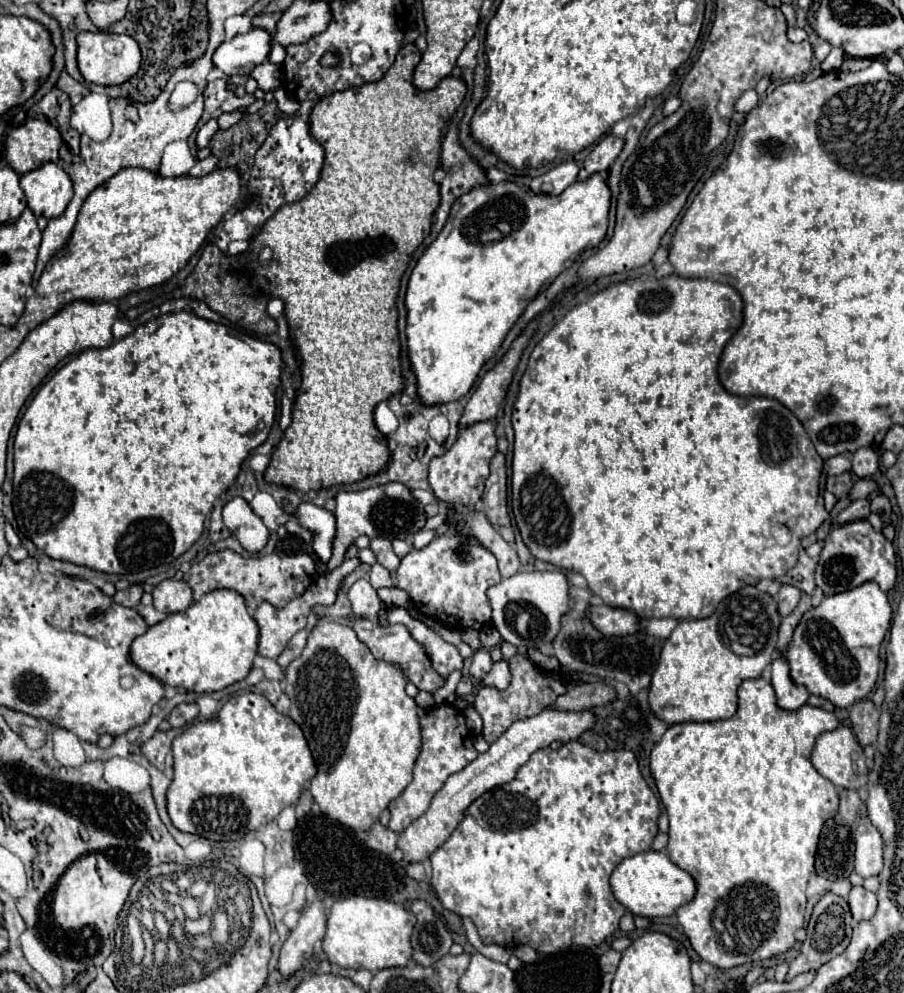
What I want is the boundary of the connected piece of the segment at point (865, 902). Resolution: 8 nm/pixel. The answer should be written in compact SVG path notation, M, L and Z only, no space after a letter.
M853 886L847 902L849 902L849 910L851 910L855 922L871 918L877 910L877 896L873 892L865 890L863 886Z

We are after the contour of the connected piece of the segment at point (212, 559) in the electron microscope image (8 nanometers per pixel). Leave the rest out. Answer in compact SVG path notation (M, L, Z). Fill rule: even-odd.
M223 550L207 554L201 562L193 564L183 580L193 590L193 600L199 600L203 594L217 588L235 590L245 598L249 612L253 614L257 606L265 600L271 602L275 608L283 608L289 600L301 596L307 590L307 586L315 580L315 576L315 564L309 554L289 556L285 552L273 552L259 558L243 558L231 550Z

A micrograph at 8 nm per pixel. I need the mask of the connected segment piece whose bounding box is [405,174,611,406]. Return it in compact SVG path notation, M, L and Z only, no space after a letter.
M593 174L583 182L575 182L571 184L567 190L563 190L559 196L545 196L545 194L533 194L533 190L529 190L529 186L519 184L519 182L499 182L499 184L483 184L473 188L471 192L463 194L461 198L457 198L457 202L451 208L447 226L441 230L441 234L437 236L437 240L425 250L425 254L419 258L417 266L411 272L409 278L409 286L407 286L407 296L405 296L405 304L407 304L407 346L409 346L409 360L413 366L413 372L417 374L419 380L419 398L425 406L431 404L445 404L445 402L453 402L463 398L471 386L475 384L483 364L487 360L491 360L495 356L495 352L501 348L507 332L511 330L511 326L517 322L517 318L525 312L527 304L545 288L549 286L567 266L569 260L575 260L581 256L581 252L585 252L587 248L595 248L599 246L599 242L605 238L607 228L609 228L609 206L611 206L611 190L607 186L607 180L601 174Z

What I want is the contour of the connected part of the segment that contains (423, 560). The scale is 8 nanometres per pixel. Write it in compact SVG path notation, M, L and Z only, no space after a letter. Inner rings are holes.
M455 534L437 536L423 550L413 550L401 558L395 578L397 586L411 596L415 610L427 618L437 620L445 628L473 628L479 632L493 628L487 590L489 586L501 582L501 574L497 568L497 558L493 558L493 554L485 550L477 538Z

